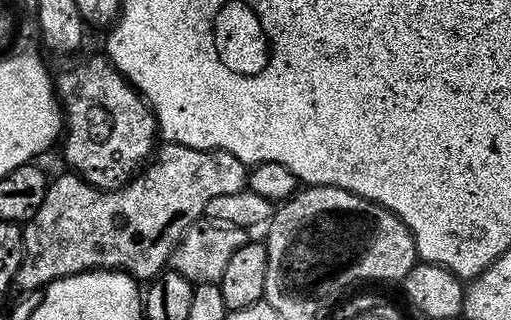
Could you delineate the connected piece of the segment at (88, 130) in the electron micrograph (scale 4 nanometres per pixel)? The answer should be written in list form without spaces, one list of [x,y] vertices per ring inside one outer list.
[[[102,54],[80,60],[54,77],[64,123],[60,149],[67,164],[97,188],[118,188],[129,182],[156,148],[154,136],[156,140],[159,130],[150,105]]]

